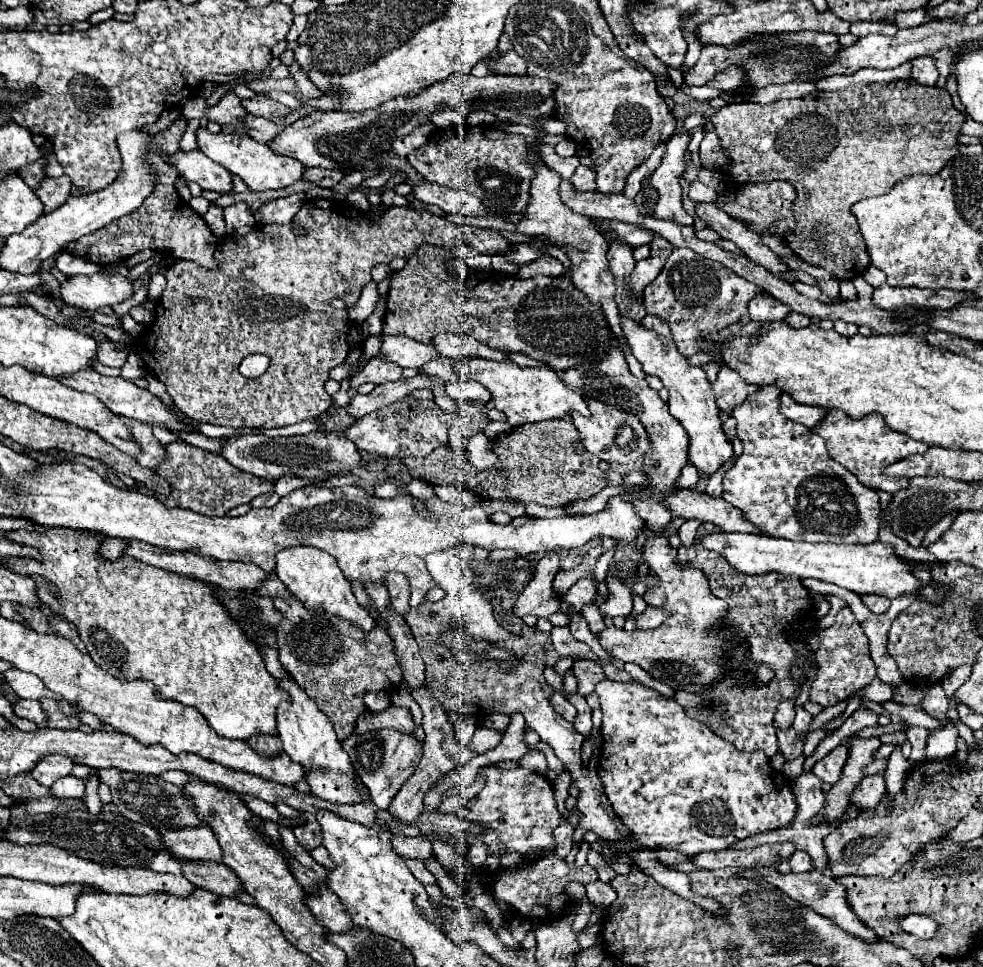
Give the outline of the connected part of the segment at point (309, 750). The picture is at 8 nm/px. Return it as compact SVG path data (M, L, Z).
M292 677L278 679L278 685L290 695L290 703L278 705L278 737L282 739L284 753L292 761L304 765L304 769L308 771L306 781L310 783L312 793L318 795L320 799L330 801L330 803L358 803L358 801L362 801L362 795L356 789L350 757L342 749L330 719L318 709L318 705L308 695L304 695L304 689Z

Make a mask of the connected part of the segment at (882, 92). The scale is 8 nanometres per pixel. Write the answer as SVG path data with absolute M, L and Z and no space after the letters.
M908 79L908 81L894 81L894 83L852 83L850 87L846 87L842 91L830 91L830 93L814 91L814 93L810 93L806 97L800 97L800 99L782 99L782 101L776 101L776 103L770 103L770 105L758 105L758 103L748 103L748 101L728 103L720 111L716 111L710 121L714 125L714 131L716 131L718 139L720 139L720 147L724 149L724 153L728 157L728 165L730 165L724 171L720 169L722 181L728 183L726 191L734 191L740 185L758 183L758 181L774 181L774 179L788 181L796 189L796 195L798 195L794 199L794 205L792 205L794 219L796 219L796 229L788 231L784 235L784 241L794 251L794 255L798 255L800 259L804 259L810 265L816 265L816 267L822 267L822 269L830 271L836 279L842 281L842 279L860 277L864 273L864 269L870 265L870 255L868 255L868 251L864 247L864 239L860 235L860 227L858 227L856 217L852 215L850 207L856 201L860 201L860 199L886 195L892 189L892 185L898 183L904 177L910 177L910 175L916 175L916 173L936 175L952 157L958 155L958 135L960 135L960 127L962 127L964 117L952 105L952 99L950 99L948 91L938 89L938 87L926 87L926 85L920 85L920 83L912 81L912 79Z

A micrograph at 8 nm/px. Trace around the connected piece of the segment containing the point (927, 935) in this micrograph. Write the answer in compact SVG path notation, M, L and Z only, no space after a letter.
M906 915L900 919L900 929L916 935L920 939L932 939L938 931L938 923L932 917L924 917L924 915Z

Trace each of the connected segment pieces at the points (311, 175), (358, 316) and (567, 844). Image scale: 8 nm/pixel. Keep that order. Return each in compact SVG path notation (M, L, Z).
M306 169L302 181L312 183L314 187L334 187L342 177L344 177L344 173L340 173L340 171L328 171L328 169Z
M371 281L362 289L357 304L348 309L350 321L353 323L362 323L365 321L372 314L372 311L374 311L378 299L377 284Z
M560 819L560 825L554 831L554 839L556 839L558 847L556 847L556 851L552 851L556 855L560 855L560 859L564 859L572 849L572 833L574 833L574 825L568 819Z

